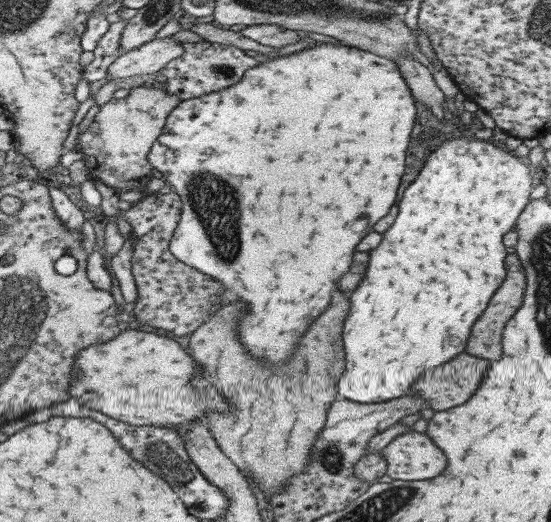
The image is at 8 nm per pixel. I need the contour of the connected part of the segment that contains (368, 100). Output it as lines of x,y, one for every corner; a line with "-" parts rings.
317,44
315,48
259,64
253,70
245,70
241,80
234,86
217,93
182,100
169,111
161,133
147,154
151,168
158,170
165,182
169,181
171,190
181,201
181,214
167,249
178,261
221,282
223,290
233,292
235,300
245,302
247,322
241,322
239,316
237,338
247,354
251,354
255,360
263,360
281,368
287,360
293,358
293,352
299,344
297,340
309,328
307,324
311,324
313,318
317,318
329,306
331,294
335,292
335,282
349,270
355,244
365,234
369,234
371,226
395,204
399,178
405,172
405,150
415,120
413,101
406,83
391,60
351,46

